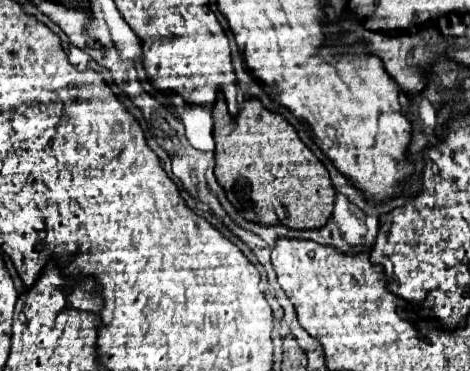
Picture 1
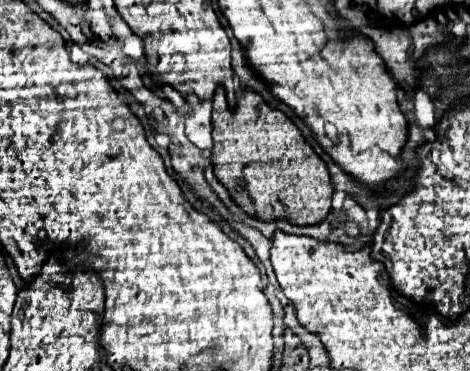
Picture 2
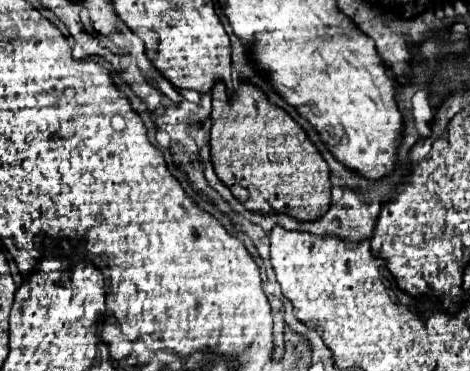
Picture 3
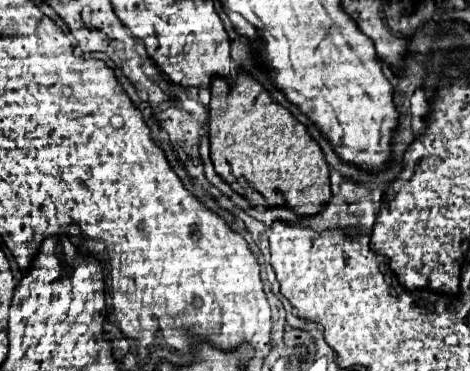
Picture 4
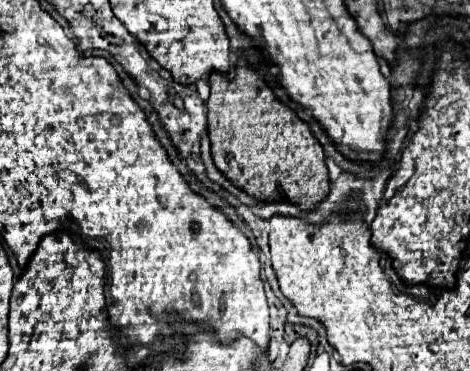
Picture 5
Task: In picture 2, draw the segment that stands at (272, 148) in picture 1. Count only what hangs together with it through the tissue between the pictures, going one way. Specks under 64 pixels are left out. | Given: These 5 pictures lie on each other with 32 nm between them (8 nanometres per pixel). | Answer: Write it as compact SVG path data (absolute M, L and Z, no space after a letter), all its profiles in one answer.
M222 86L214 92L214 108L212 108L212 162L216 178L228 188L230 196L242 210L250 216L258 216L262 220L272 218L288 218L294 224L316 224L326 218L332 210L332 180L324 160L314 152L314 148L304 140L298 126L278 108L272 108L264 102L264 98L246 88L240 94L240 100L234 108L228 106L226 92Z

